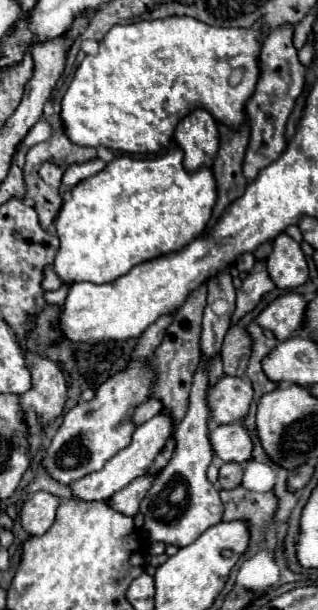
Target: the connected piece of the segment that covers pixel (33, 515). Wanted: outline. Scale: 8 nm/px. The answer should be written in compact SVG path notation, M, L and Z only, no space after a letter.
M36 492L22 504L20 524L32 536L42 536L56 518L60 500L50 492Z

